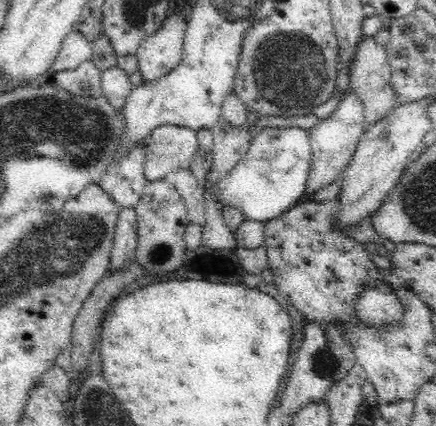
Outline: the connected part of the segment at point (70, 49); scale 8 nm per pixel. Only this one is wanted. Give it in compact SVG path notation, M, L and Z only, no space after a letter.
M71 31L61 42L59 54L49 68L50 75L57 71L73 70L81 62L91 61L92 46L85 35L79 31Z

